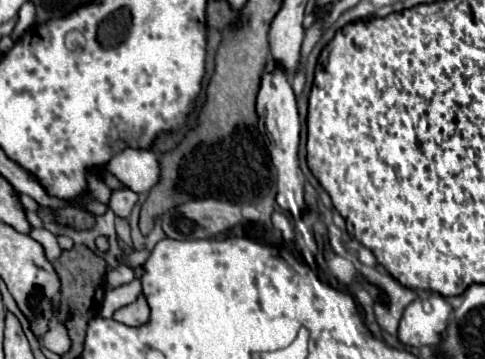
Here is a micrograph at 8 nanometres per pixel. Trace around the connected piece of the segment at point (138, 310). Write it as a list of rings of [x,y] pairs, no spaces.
[[[140,295],[132,305],[126,305],[126,307],[120,307],[116,313],[114,313],[114,321],[120,321],[124,325],[142,325],[144,321],[148,321],[148,303],[146,299]]]

